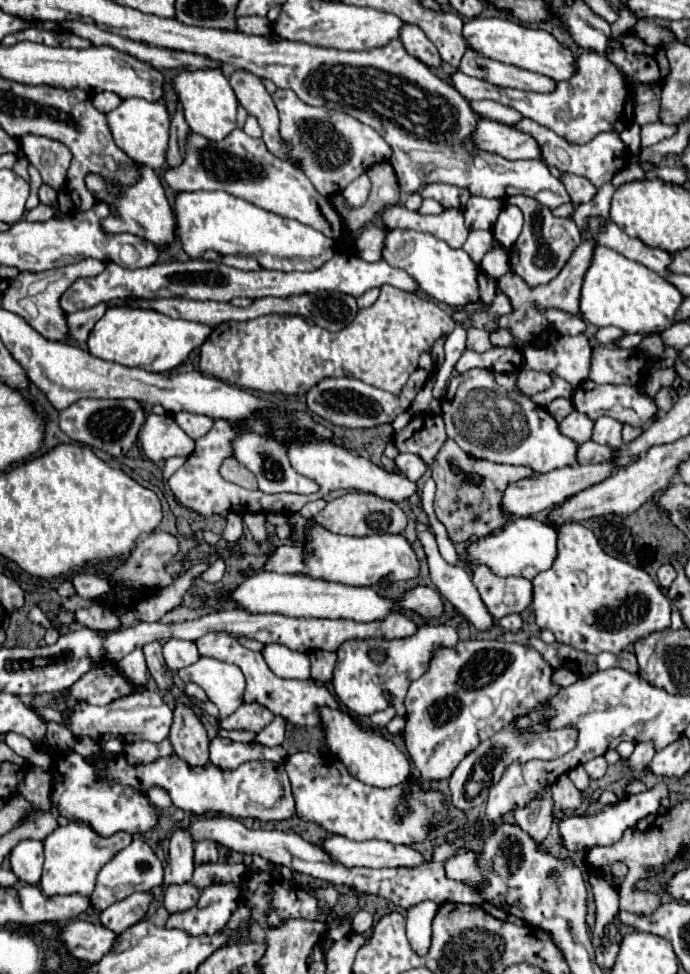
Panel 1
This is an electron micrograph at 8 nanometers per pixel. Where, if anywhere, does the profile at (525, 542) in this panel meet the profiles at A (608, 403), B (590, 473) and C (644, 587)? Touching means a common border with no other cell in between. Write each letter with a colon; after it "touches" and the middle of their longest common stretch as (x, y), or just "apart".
A: apart
B: touches (523, 517)
C: touches (554, 557)

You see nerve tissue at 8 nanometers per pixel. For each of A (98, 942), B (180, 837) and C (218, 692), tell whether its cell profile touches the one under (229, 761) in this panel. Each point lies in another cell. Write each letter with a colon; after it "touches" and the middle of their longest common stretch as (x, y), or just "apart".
A: apart
B: apart
C: apart

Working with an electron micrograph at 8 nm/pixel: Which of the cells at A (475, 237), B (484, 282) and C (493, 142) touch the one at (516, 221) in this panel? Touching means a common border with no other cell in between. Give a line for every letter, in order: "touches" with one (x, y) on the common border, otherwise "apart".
A: touches (496, 237)
B: apart
C: apart

